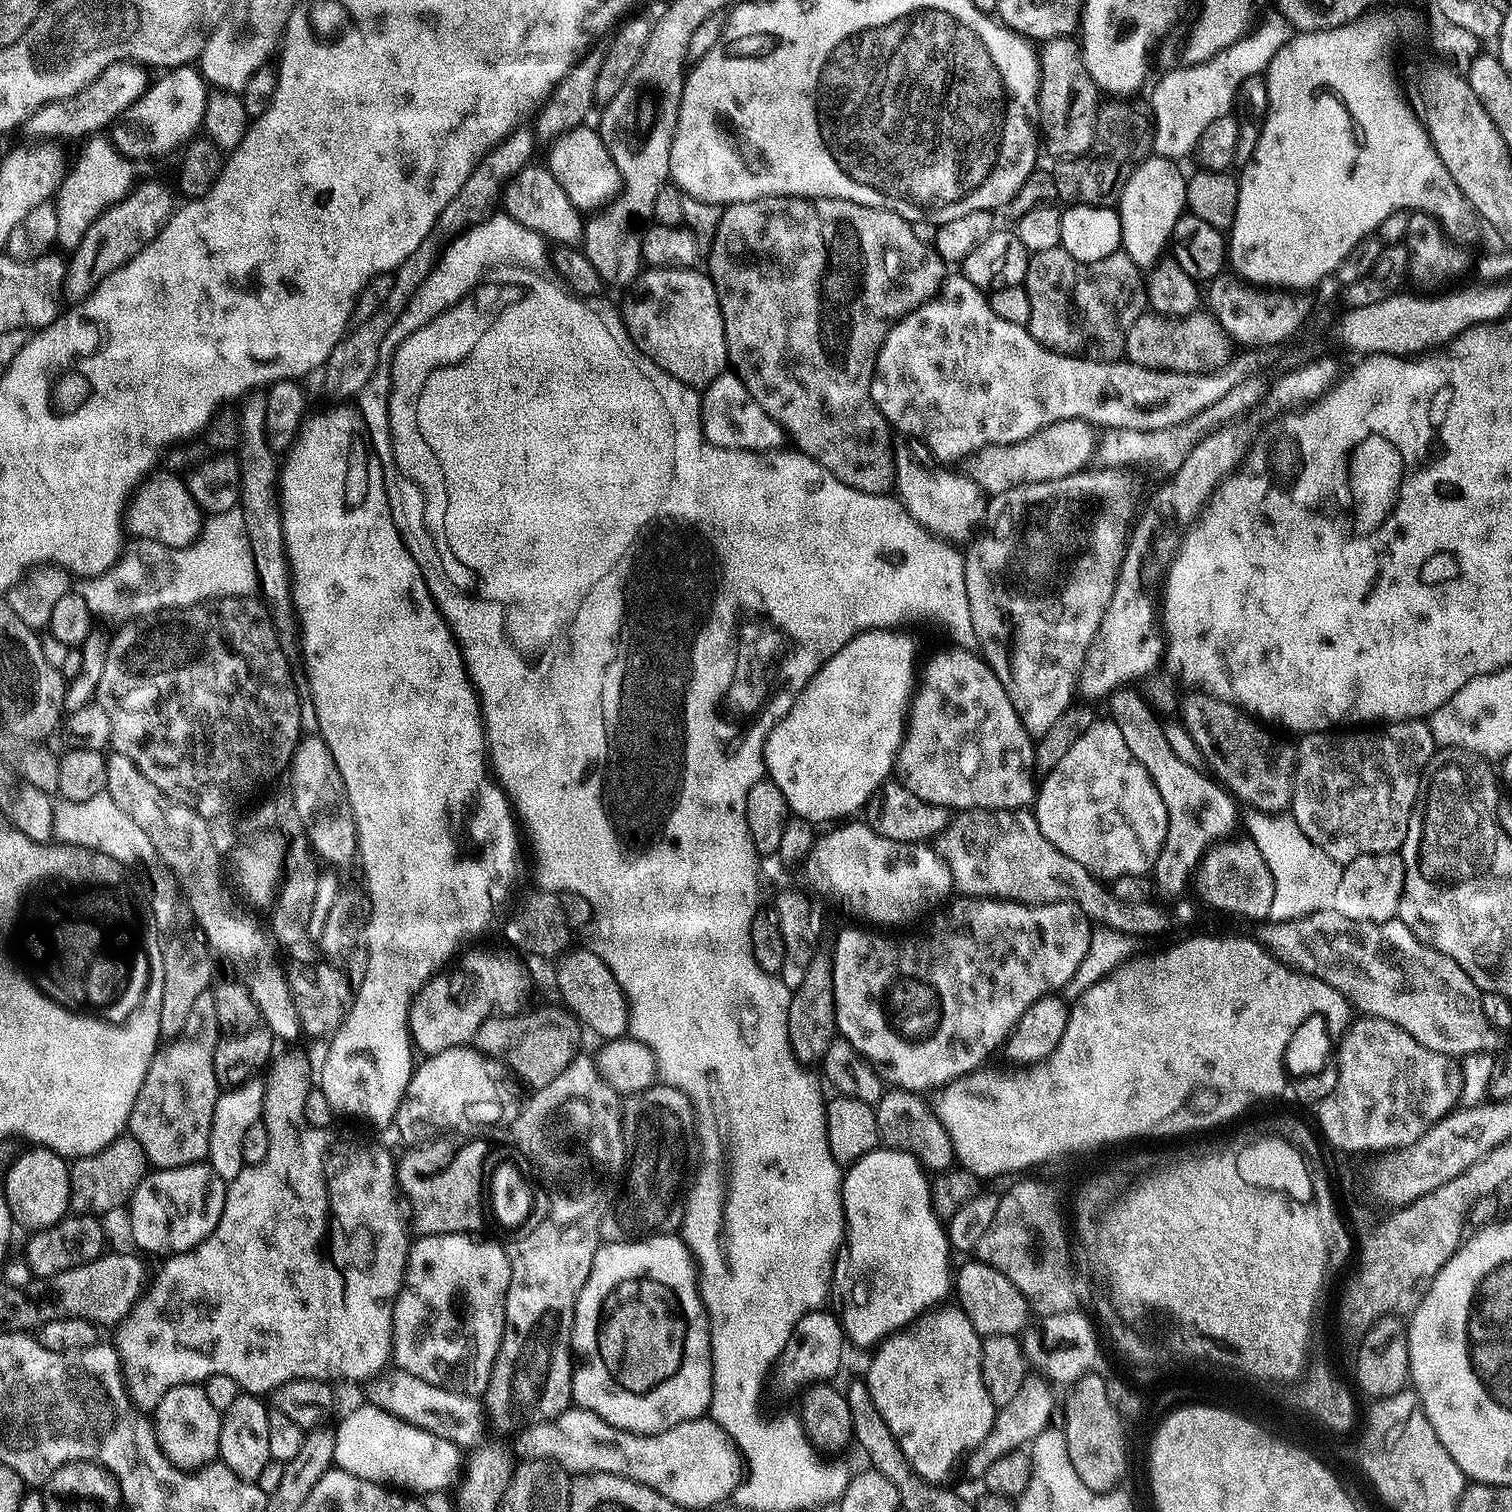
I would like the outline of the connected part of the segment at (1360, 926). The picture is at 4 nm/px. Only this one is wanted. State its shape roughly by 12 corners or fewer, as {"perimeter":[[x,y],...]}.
{"perimeter":[[1330,907],[1255,939],[1453,1058],[1493,1053],[1483,993],[1399,918]]}

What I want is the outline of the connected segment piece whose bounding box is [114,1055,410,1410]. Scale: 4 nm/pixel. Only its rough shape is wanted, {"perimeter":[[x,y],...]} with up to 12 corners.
{"perimeter":[[306,1122],[115,1329],[133,1403],[377,1379],[409,1225],[397,1161]]}

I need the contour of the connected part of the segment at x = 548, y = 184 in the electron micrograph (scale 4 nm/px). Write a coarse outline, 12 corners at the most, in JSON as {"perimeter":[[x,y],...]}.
{"perimeter":[[547,166],[502,188],[502,208],[549,242],[572,246],[585,217]]}

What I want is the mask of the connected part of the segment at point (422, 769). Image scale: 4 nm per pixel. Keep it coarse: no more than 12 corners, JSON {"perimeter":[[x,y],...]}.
{"perimeter":[[359,411],[279,469],[364,977],[318,1087],[391,1125],[412,999],[522,832]]}

